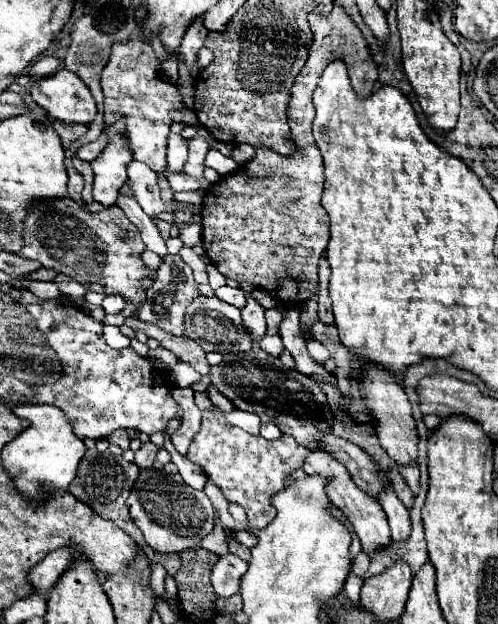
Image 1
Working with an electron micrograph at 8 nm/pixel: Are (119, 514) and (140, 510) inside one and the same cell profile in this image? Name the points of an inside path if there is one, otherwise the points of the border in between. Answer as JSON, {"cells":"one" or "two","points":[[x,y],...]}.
{"cells":"two","points":[[140,471],[137,480],[133,484],[130,496],[127,498],[126,505],[133,522],[144,534],[147,544],[153,548]]}

